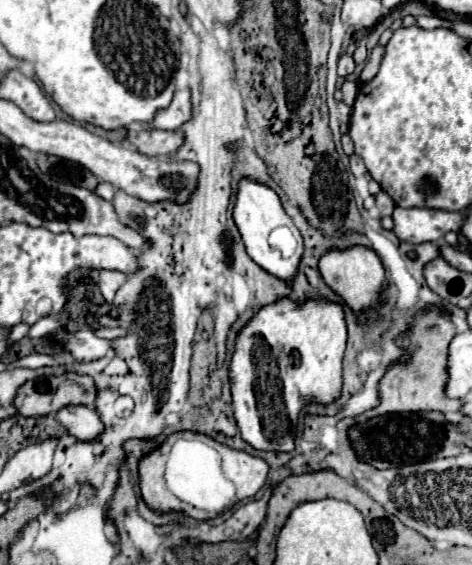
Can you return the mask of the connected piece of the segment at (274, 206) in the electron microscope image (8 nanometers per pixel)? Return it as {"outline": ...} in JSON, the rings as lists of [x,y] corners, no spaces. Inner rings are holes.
{"outline":[[[242,177],[242,179],[238,181],[236,203],[234,203],[234,213],[232,213],[232,217],[234,217],[234,223],[236,223],[236,227],[238,227],[240,235],[242,235],[242,239],[244,239],[244,245],[246,245],[248,255],[250,255],[262,269],[266,269],[268,273],[274,273],[276,277],[290,281],[290,279],[296,275],[296,269],[298,269],[300,257],[302,257],[302,253],[304,253],[304,247],[302,247],[302,235],[300,235],[300,231],[296,229],[296,225],[292,223],[292,219],[286,215],[282,203],[280,203],[278,193],[276,193],[272,187],[268,187],[268,185],[260,183],[260,181]],[[284,225],[292,231],[292,235],[294,235],[294,239],[296,239],[296,249],[294,249],[294,253],[292,253],[290,257],[284,257],[282,251],[278,251],[276,247],[272,247],[270,241],[268,241],[270,233],[272,233],[276,227],[284,227]]]}

